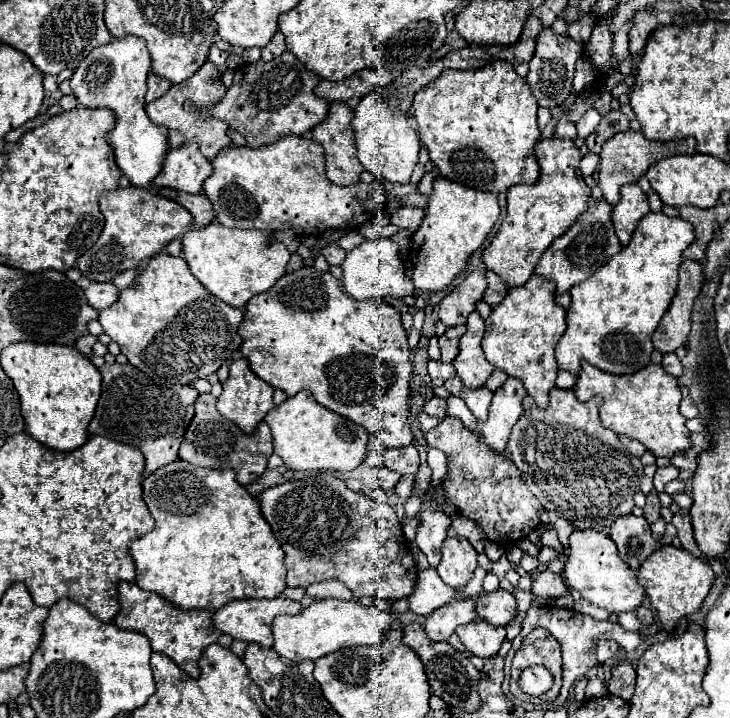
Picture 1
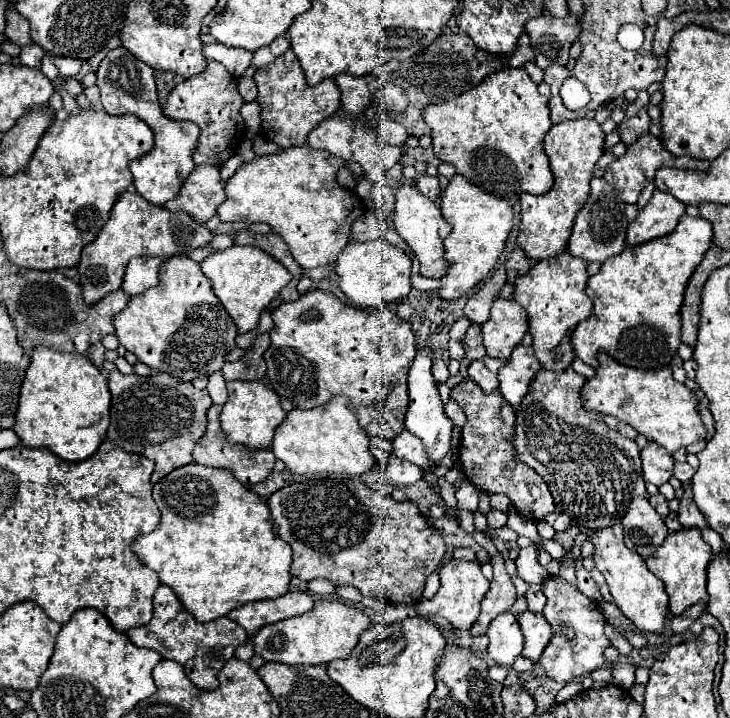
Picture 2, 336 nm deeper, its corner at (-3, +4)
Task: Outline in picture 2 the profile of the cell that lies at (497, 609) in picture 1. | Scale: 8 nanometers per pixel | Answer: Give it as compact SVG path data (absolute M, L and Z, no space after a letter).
M529 610L517 614L517 622L525 636L523 656L535 662L541 656L543 648L547 646L547 640L551 638L551 626L543 614L535 614Z

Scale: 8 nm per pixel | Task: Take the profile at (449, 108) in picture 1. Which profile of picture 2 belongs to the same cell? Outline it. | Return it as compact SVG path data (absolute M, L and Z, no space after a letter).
M503 68L499 72L493 72L469 92L443 104L425 106L421 116L431 128L435 156L441 162L455 166L457 174L463 174L485 192L509 202L517 202L521 192L545 194L553 186L549 158L543 150L543 136L551 128L549 106L547 98L537 92L537 84L527 76L525 68Z

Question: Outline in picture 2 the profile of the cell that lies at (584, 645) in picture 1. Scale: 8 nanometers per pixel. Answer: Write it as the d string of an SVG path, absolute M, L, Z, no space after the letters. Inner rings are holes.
M549 576L543 586L541 586L543 594L547 596L547 604L543 610L543 616L547 618L547 622L553 628L553 638L549 640L547 648L543 650L541 658L535 662L535 666L551 680L555 682L569 682L577 676L583 676L587 672L593 672L595 668L599 668L605 662L605 648L609 646L607 636L603 634L605 628L605 618L599 610L599 606L589 600L587 596L583 596L575 586L567 584L563 578L559 576ZM565 622L565 628L573 628L575 630L575 638L567 638L561 632L561 624Z

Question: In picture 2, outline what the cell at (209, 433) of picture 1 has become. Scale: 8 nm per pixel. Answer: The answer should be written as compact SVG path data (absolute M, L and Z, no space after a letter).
M213 404L209 410L207 410L207 432L201 436L199 444L195 446L193 450L193 458L197 464L203 464L203 466L213 466L213 468L229 468L235 478L241 482L241 484L257 484L257 482L263 482L271 472L273 472L273 464L275 464L275 454L271 452L271 448L259 448L259 450L249 450L245 448L243 444L231 444L227 440L227 434L223 432L221 424L219 424L219 412L221 412L221 406L219 404Z

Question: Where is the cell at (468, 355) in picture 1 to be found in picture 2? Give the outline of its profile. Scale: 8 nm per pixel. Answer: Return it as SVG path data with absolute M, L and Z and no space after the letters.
M497 298L491 306L491 316L483 324L481 332L487 356L507 360L513 348L527 334L527 314L513 300Z

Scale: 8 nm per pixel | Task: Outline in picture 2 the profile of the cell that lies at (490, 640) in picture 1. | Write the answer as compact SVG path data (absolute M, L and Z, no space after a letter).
M511 612L499 614L487 628L489 638L487 654L501 666L511 666L513 660L523 652L523 634L519 630L517 618Z

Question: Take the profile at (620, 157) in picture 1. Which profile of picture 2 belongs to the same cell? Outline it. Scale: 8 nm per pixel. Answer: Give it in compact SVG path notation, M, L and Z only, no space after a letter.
M643 134L637 138L637 142L633 142L631 146L627 146L627 152L617 158L613 164L609 164L605 168L605 180L617 190L617 194L627 202L627 204L635 204L639 198L639 192L653 182L657 168L661 166L671 166L671 168L691 168L691 170L707 170L709 162L707 160L695 160L691 156L673 156L671 152L667 152L663 148L663 144L659 142L657 136L653 134Z

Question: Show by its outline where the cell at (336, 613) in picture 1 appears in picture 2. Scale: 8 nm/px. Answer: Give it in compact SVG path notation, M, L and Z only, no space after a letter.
M317 600L315 606L295 618L287 618L269 626L263 626L253 636L255 652L267 662L281 664L329 664L337 658L347 658L359 634L369 628L369 618L363 610L347 606L341 600Z

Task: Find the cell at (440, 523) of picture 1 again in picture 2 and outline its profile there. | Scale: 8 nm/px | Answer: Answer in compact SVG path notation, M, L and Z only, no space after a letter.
M417 350L417 356L411 364L409 378L407 378L407 382L409 382L409 408L407 408L407 414L405 414L405 426L411 434L415 434L423 442L427 458L439 466L443 456L449 454L449 450L451 450L453 422L447 418L447 414L443 410L443 400L439 398L437 384L431 376L431 366L433 366L431 354L427 350Z

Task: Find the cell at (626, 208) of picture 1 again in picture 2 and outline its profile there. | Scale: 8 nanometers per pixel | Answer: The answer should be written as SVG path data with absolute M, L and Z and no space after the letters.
M655 192L647 206L637 214L637 218L627 228L627 244L637 246L653 238L671 234L685 214L685 204L675 200L667 192Z

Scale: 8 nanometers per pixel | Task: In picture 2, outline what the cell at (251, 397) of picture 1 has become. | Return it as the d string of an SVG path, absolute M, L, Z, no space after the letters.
M235 380L227 382L229 398L221 410L221 428L227 432L229 442L245 444L251 450L269 448L275 428L283 422L285 410L281 408L279 396L263 380Z

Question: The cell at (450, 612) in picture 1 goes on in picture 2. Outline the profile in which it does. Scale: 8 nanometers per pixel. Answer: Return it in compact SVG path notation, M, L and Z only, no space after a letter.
M473 532L473 538L489 552L493 554L493 570L495 570L495 578L491 582L489 592L485 594L485 598L481 600L481 612L479 618L473 622L469 634L471 636L479 636L485 634L487 626L491 624L491 620L503 612L507 612L511 608L511 604L515 602L517 594L515 594L515 586L511 582L511 576L507 573L503 558L499 554L499 550L495 548L495 544L489 540L487 532Z

